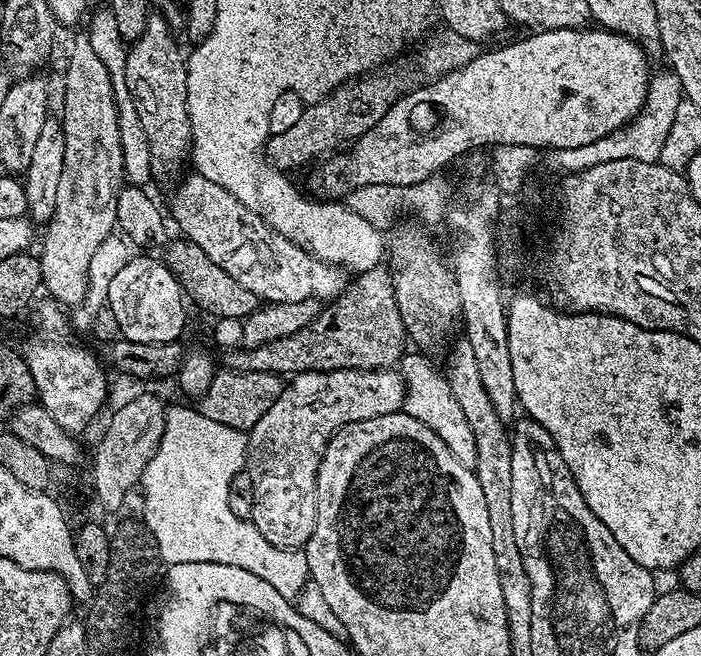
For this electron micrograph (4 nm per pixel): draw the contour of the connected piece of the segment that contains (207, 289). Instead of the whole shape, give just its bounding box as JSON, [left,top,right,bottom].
[162,238,261,320]

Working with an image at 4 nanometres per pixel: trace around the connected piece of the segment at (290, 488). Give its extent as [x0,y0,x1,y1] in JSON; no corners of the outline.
[246,368,404,549]

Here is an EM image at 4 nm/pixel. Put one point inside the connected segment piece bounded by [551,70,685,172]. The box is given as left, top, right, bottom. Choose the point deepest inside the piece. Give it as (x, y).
(641, 139)

